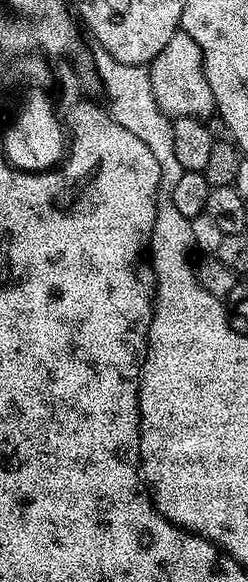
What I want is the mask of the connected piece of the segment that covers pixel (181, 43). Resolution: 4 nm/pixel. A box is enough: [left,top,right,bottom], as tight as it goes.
[147,32,216,118]

